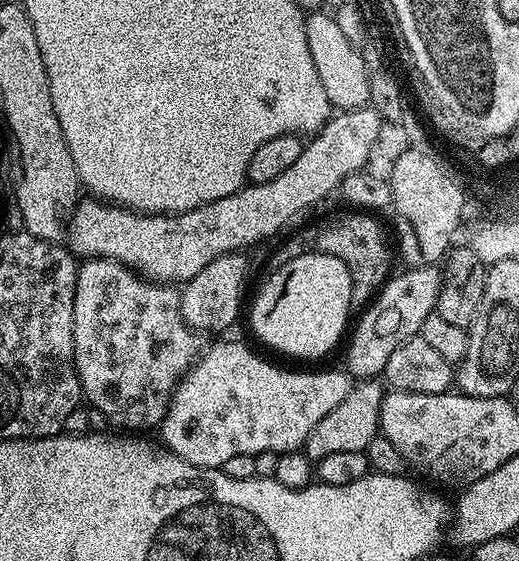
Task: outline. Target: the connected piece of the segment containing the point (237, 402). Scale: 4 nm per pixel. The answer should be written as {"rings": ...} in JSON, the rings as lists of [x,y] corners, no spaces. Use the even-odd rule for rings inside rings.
{"rings":[[[214,343],[207,351],[205,348],[199,354],[198,358],[194,360],[193,367],[183,375],[178,386],[175,387],[174,396],[171,397],[166,410],[166,416],[162,418],[160,434],[162,434],[163,440],[161,439],[161,442],[166,450],[176,457],[180,457],[197,467],[209,467],[211,469],[220,469],[224,465],[224,461],[230,460],[231,457],[255,456],[269,451],[275,453],[296,451],[305,448],[306,439],[312,433],[312,429],[316,429],[316,425],[320,425],[320,420],[328,417],[328,413],[332,413],[332,409],[336,409],[336,405],[340,405],[340,401],[344,401],[344,397],[348,397],[351,386],[352,380],[349,374],[342,369],[339,369],[339,371],[285,371],[284,368],[277,367],[276,364],[269,363],[266,359],[261,359],[252,348],[245,347],[242,343]]]}

